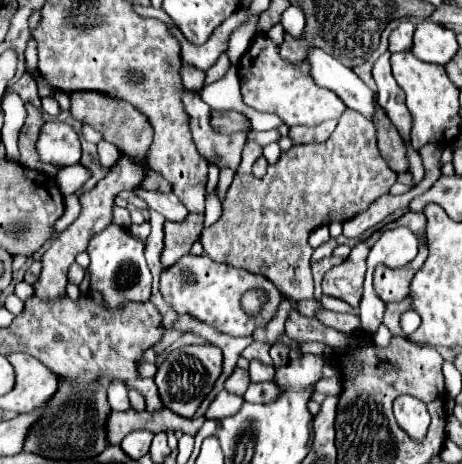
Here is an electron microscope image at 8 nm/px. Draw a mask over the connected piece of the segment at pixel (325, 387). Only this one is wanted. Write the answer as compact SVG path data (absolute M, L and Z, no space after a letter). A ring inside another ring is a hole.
M339 377L322 378L315 385L314 393L322 393L325 395L335 395L341 391L341 380Z

